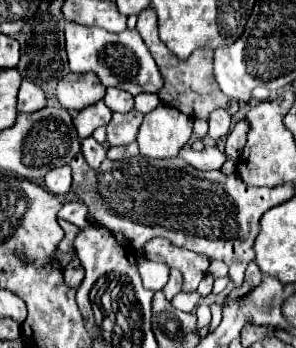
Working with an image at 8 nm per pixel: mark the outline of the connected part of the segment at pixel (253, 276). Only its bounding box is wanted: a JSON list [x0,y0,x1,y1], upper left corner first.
[229,262,263,298]

